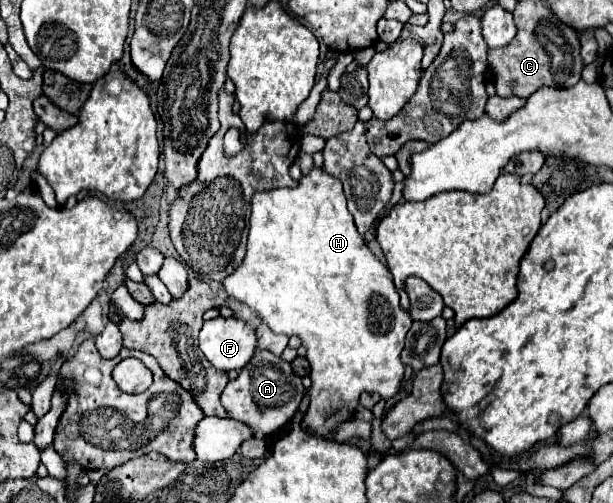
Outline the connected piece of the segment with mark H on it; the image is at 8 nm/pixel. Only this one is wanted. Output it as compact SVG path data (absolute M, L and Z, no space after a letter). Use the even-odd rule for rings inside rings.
M312 167L296 187L262 191L252 197L246 257L222 285L228 295L254 309L274 333L298 335L308 349L312 387L302 431L314 437L334 439L334 431L354 417L362 391L378 393L384 399L396 395L404 375L400 351L412 319L400 307L400 297L388 267L370 251L358 233L354 217L346 209L342 183L326 175L324 167Z

